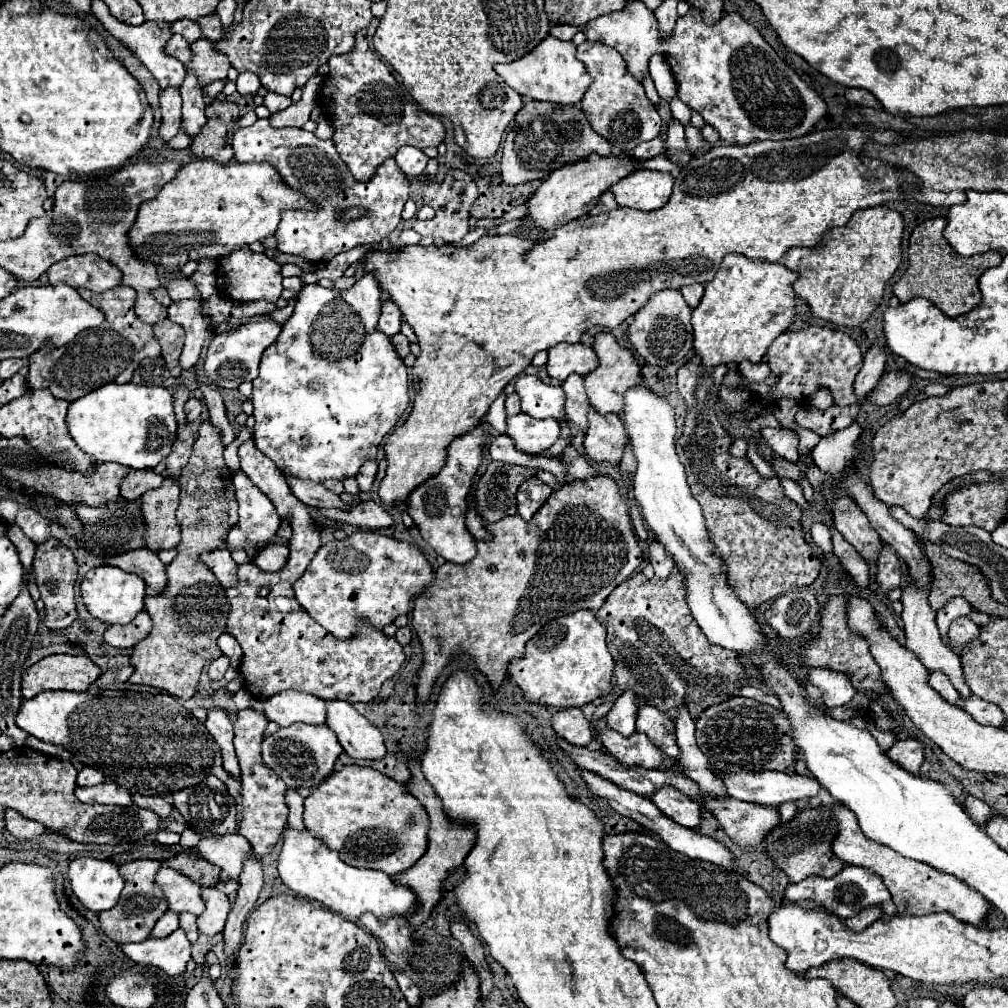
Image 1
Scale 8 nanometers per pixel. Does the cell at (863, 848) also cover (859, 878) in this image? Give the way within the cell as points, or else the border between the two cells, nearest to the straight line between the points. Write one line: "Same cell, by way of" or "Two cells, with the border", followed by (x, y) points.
Two cells, with the border (846, 864), (864, 867), (871, 871), (871, 873), (879, 876), (880, 880), (883, 880), (885, 887), (889, 890), (889, 893), (891, 893), (898, 914)

